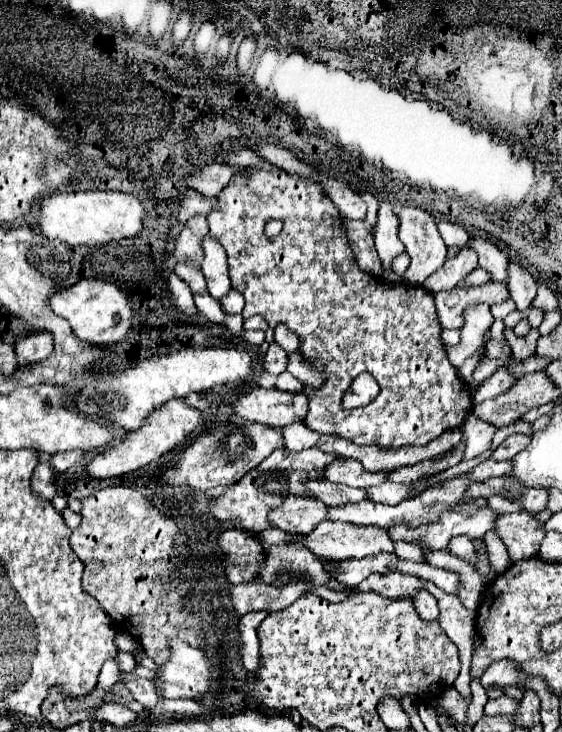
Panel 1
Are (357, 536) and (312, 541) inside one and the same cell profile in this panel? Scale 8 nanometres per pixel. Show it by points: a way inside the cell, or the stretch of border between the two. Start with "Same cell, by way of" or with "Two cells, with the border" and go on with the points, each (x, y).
Same cell, by way of (340, 549)

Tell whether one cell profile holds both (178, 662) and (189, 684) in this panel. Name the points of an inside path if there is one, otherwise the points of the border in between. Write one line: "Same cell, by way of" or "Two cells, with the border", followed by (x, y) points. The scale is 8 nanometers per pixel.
Same cell, by way of (181, 673)

